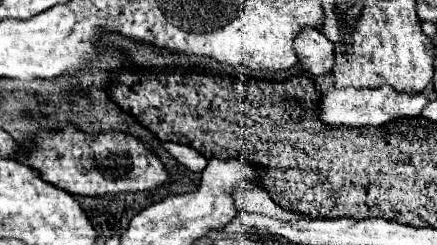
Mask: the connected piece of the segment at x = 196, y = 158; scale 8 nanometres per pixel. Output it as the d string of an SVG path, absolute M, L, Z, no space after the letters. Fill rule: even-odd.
M161 143L161 147L173 159L177 159L183 167L187 167L193 173L201 173L207 165L207 159L201 153L197 153L193 147L185 147L185 145L179 145L179 143Z

